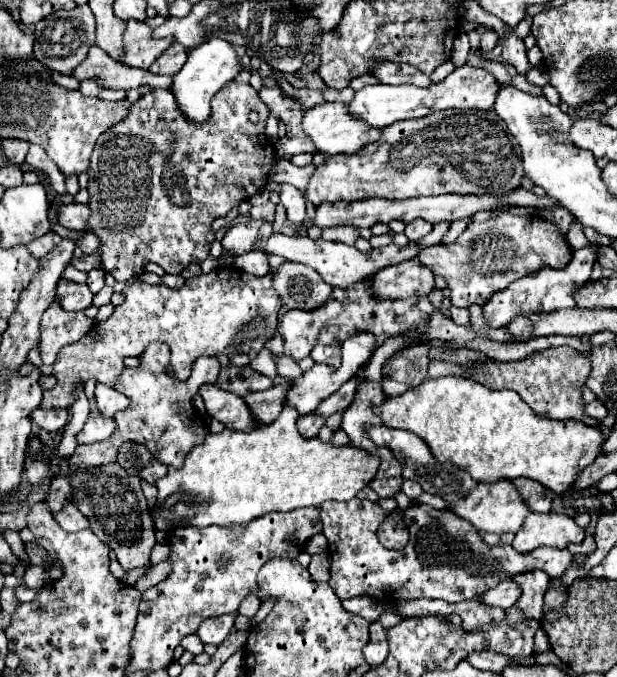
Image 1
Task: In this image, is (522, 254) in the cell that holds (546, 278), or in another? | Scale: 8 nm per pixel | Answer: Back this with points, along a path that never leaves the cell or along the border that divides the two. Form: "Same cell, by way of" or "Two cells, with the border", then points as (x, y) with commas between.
Two cells, with the border (502, 290), (512, 285), (515, 281), (523, 280), (525, 277), (539, 272), (545, 265), (554, 268), (554, 270), (562, 269), (571, 262), (572, 252)

